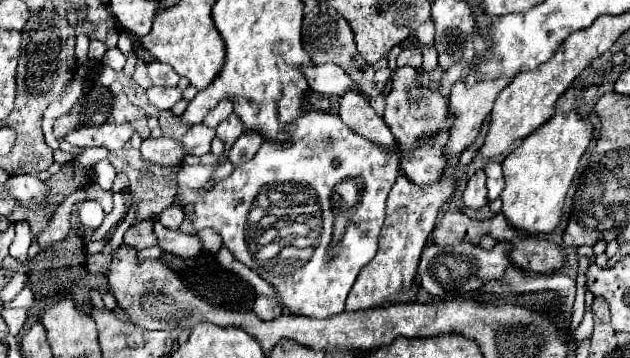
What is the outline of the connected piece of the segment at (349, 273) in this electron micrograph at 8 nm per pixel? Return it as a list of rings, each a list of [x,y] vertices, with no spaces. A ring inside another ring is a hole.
[[[307,110],[303,116],[299,116],[297,120],[293,120],[291,124],[287,124],[285,128],[287,132],[287,142],[279,142],[279,140],[265,140],[263,146],[257,150],[257,154],[245,162],[243,166],[237,166],[233,170],[233,174],[221,182],[217,182],[215,186],[211,186],[209,190],[189,190],[189,188],[177,188],[177,202],[179,206],[193,206],[193,218],[191,218],[191,226],[193,226],[193,234],[197,234],[203,228],[211,228],[217,234],[221,234],[223,238],[223,246],[245,266],[249,266],[253,272],[257,272],[261,278],[265,278],[271,286],[275,286],[275,290],[279,292],[283,306],[287,310],[291,310],[291,314],[303,314],[303,316],[311,316],[311,318],[329,318],[335,316],[339,312],[343,312],[345,308],[345,298],[359,274],[359,270],[375,256],[377,252],[377,236],[379,236],[379,228],[383,226],[385,220],[385,198],[389,194],[389,190],[395,184],[395,178],[399,176],[401,170],[401,160],[403,160],[403,150],[401,146],[395,146],[395,152],[389,152],[389,148],[383,148],[359,134],[355,134],[353,130],[347,128],[347,124],[337,116],[337,114],[329,114],[329,112],[321,112],[321,110]],[[263,232],[275,232],[275,238],[267,244],[263,244]]]

